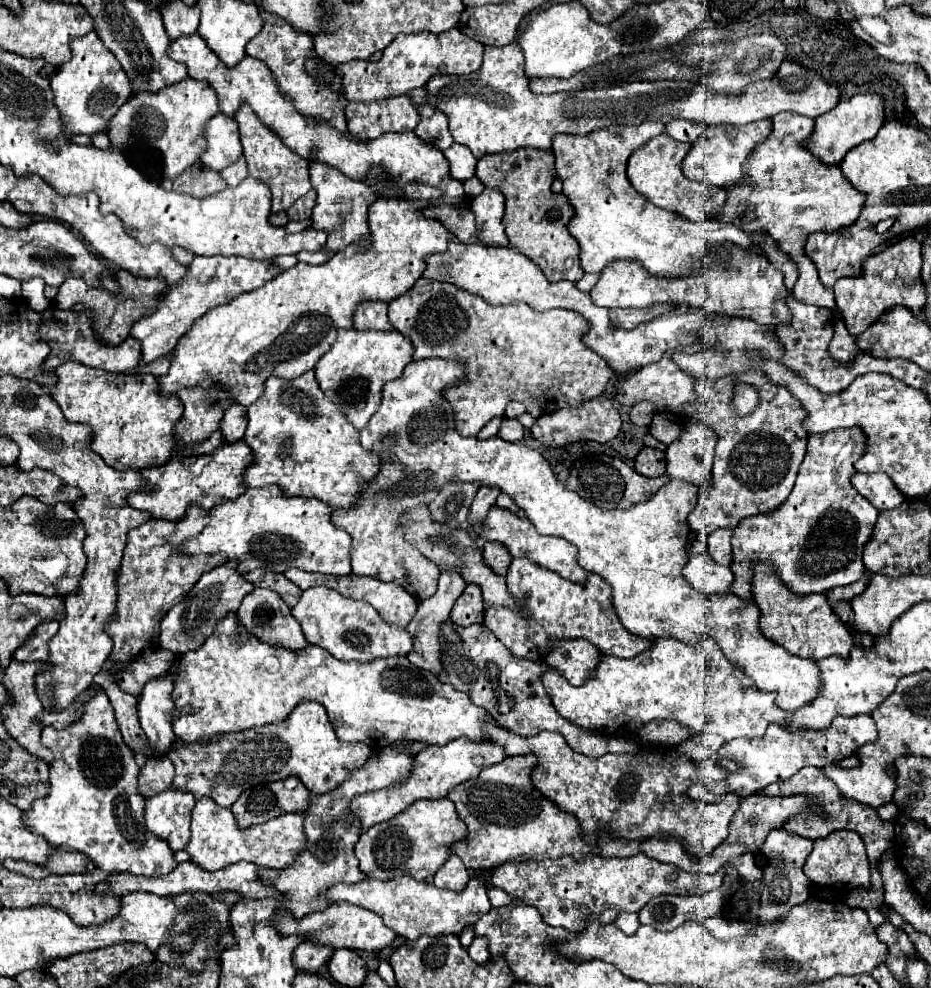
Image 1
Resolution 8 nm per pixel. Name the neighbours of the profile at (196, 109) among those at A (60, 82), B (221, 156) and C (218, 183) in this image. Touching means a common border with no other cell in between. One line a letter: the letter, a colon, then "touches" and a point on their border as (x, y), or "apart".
A: touches (117, 111)
B: touches (205, 133)
C: touches (184, 170)

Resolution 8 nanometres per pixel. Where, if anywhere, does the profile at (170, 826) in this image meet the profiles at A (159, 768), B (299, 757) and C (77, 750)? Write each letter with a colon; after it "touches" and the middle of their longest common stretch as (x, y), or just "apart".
A: touches (159, 793)
B: touches (184, 791)
C: touches (155, 833)

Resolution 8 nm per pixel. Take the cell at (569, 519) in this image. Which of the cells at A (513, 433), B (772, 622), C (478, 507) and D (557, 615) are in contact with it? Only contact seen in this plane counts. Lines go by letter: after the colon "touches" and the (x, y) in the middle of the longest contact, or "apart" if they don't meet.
A: touches (508, 441)
B: touches (775, 641)
C: touches (492, 485)
D: touches (615, 611)

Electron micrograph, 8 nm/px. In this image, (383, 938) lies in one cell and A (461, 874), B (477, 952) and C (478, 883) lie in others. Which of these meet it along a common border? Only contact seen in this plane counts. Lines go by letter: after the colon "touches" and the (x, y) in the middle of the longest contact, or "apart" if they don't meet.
A: apart
B: apart
C: touches (370, 911)

